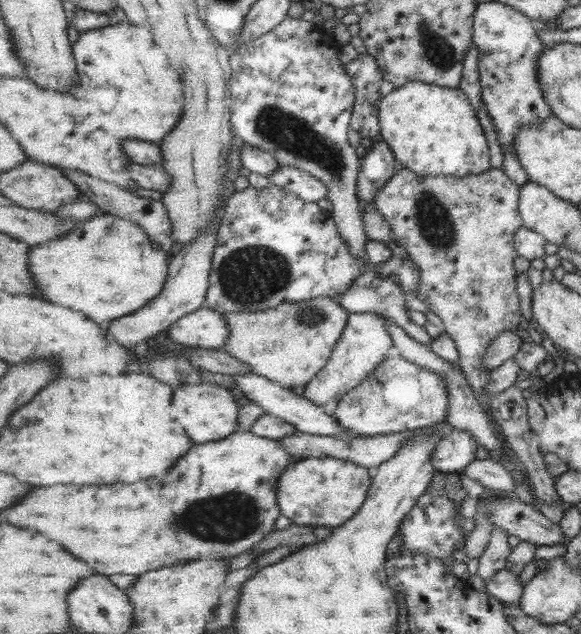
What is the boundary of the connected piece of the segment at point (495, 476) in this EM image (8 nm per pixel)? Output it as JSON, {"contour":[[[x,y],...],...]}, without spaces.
{"contour":[[[475,460],[468,466],[465,466],[459,474],[473,479],[481,484],[485,489],[497,492],[499,490],[504,493],[513,491],[513,477],[500,462],[495,460]]]}

